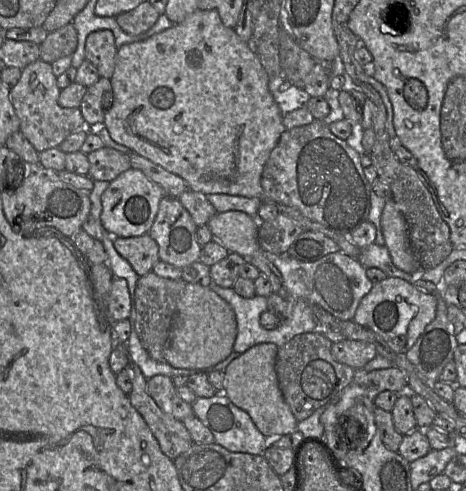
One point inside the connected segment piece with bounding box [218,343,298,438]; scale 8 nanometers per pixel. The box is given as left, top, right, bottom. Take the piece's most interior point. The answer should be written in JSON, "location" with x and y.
{"location":[250,382]}

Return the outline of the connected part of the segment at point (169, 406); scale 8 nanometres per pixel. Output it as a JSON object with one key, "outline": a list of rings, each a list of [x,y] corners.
{"outline":[[[155,375],[147,379],[147,393],[166,414],[179,421],[195,416],[192,404],[183,401],[175,391],[172,379],[166,375]]]}

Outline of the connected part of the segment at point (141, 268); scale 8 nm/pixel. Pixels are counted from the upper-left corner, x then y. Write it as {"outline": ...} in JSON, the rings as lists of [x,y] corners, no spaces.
{"outline":[[[149,235],[116,238],[113,242],[116,251],[141,277],[152,272],[160,261],[157,242]]]}

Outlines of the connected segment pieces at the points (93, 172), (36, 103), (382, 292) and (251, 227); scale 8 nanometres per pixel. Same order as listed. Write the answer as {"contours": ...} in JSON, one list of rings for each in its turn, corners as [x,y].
{"contours":[[[[103,147],[87,157],[90,163],[88,176],[94,181],[111,182],[131,168],[130,158],[113,148]]],[[[41,59],[23,68],[18,83],[10,89],[10,100],[20,121],[19,132],[39,153],[59,147],[74,132],[89,129],[80,108],[59,105],[60,91],[51,64]]],[[[386,277],[377,283],[360,301],[353,321],[363,327],[366,327],[376,334],[380,335],[388,346],[398,354],[406,352],[415,344],[417,339],[422,335],[426,326],[436,317],[437,298],[436,296],[424,293],[415,288],[410,282],[397,277]]],[[[241,211],[217,213],[207,223],[213,241],[223,245],[230,253],[251,257],[260,250],[258,242],[259,220]]]]}

